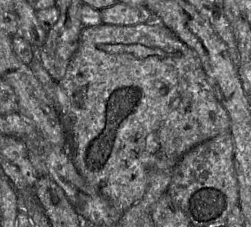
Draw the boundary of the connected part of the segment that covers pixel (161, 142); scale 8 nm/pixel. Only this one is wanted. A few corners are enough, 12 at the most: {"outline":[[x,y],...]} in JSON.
{"outline":[[158,20],[83,27],[67,149],[116,209],[229,131]]}

